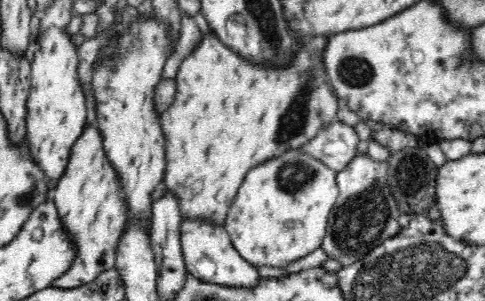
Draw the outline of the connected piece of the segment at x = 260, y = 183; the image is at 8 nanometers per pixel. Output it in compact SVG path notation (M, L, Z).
M301 149L288 150L285 155L251 169L231 201L230 211L223 223L232 244L243 259L256 268L267 265L285 269L289 263L321 247L327 222L338 197L336 175L337 172Z

